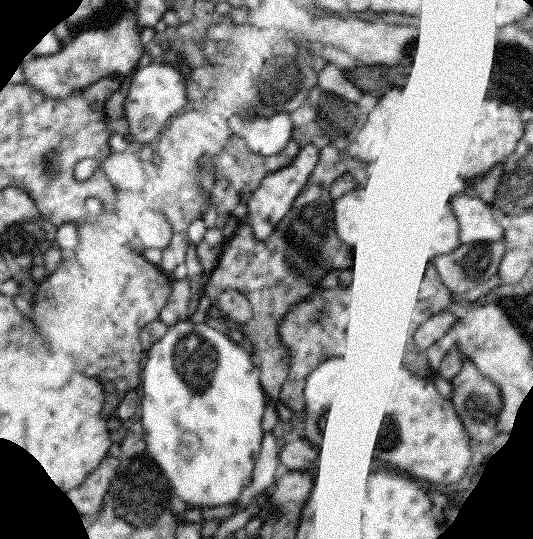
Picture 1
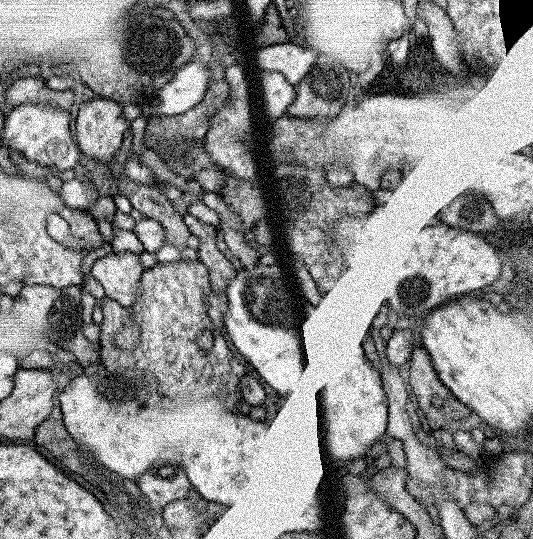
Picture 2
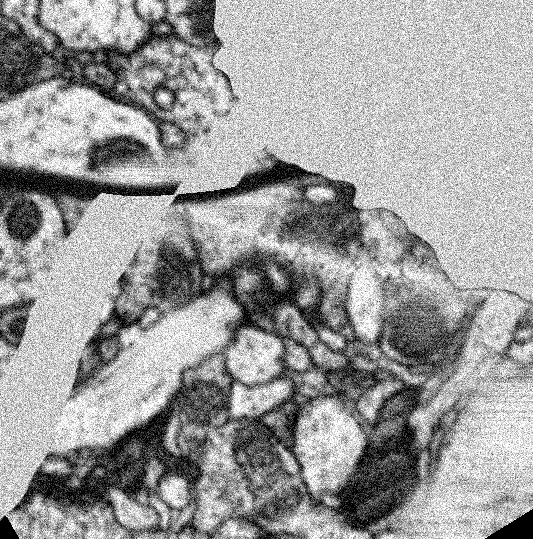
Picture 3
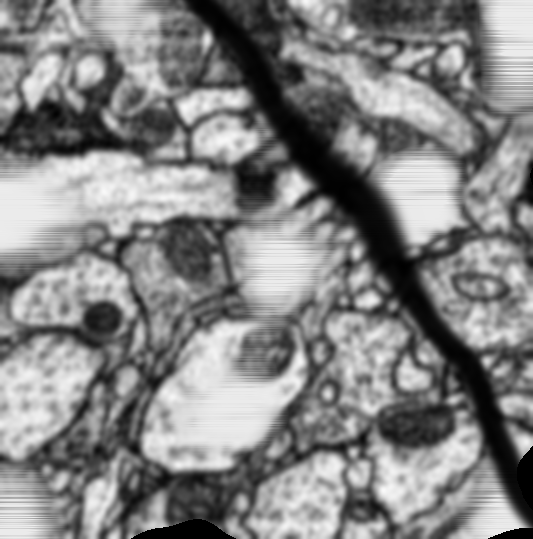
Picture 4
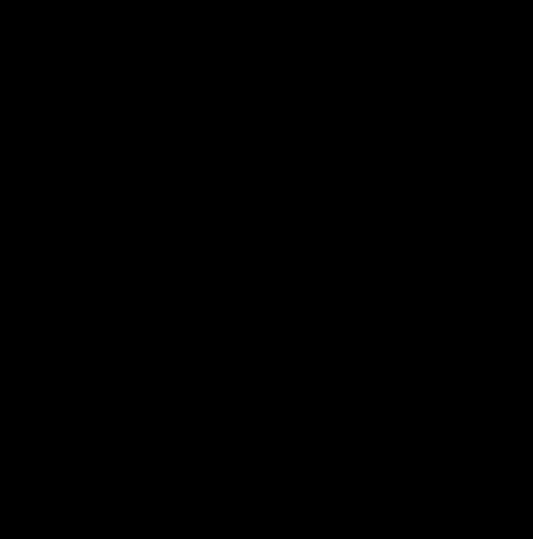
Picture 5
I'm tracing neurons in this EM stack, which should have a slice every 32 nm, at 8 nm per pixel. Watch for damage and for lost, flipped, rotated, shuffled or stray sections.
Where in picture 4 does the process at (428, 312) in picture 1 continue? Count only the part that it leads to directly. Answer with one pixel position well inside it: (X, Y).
(180, 268)

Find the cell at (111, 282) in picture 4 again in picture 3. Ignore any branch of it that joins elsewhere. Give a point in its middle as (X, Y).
(25, 253)

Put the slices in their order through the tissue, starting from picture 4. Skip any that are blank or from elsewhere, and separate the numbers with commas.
4, 3, 2, 1

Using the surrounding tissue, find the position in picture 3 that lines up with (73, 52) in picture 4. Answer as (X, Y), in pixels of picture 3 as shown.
(171, 518)

